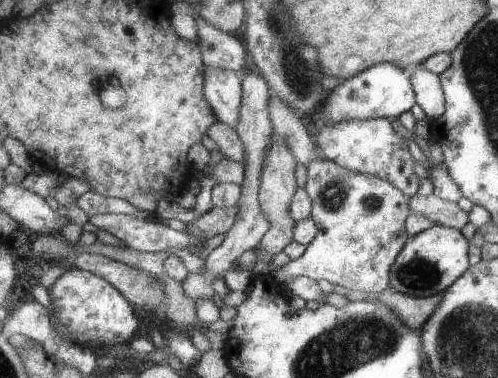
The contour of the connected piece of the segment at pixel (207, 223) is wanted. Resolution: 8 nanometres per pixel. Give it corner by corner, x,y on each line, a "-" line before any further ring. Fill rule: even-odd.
239,203
231,208
214,207
197,222
186,224
187,228
184,232
195,238
205,238
205,240
223,232
228,233
237,222
237,212
239,212

